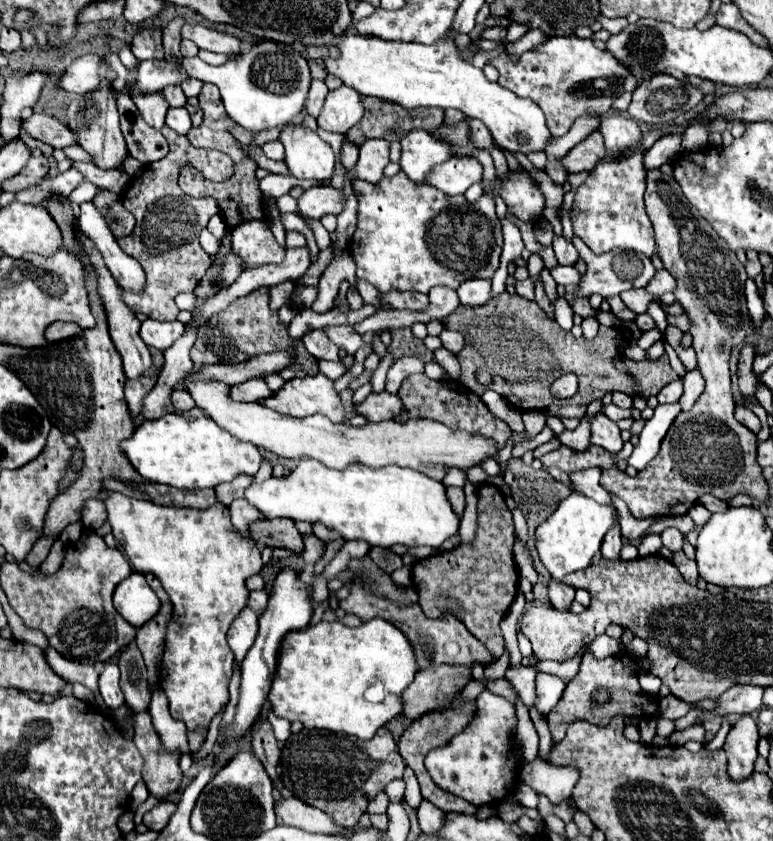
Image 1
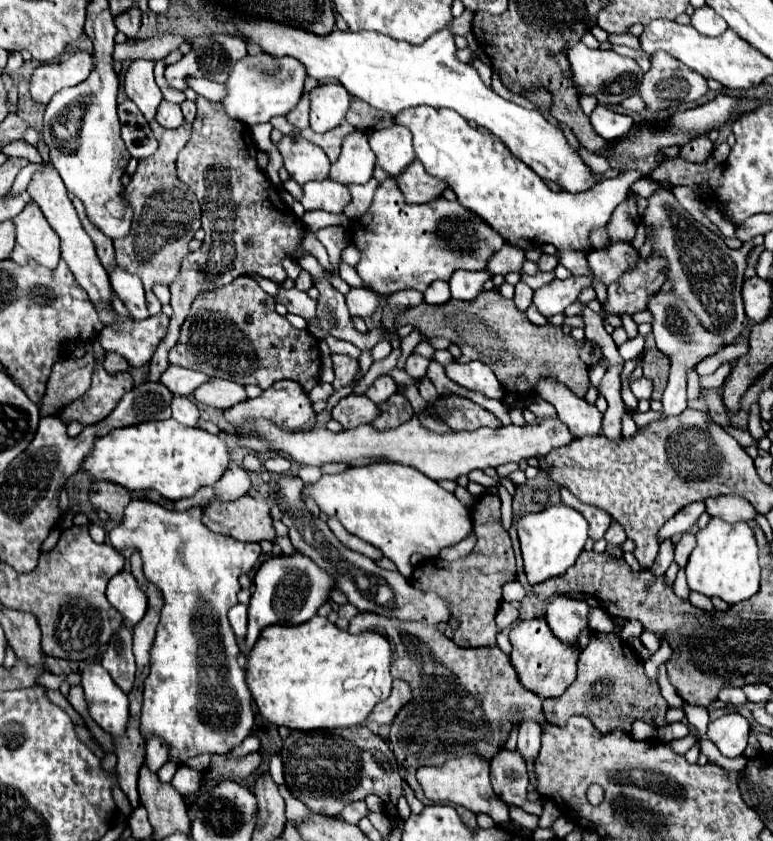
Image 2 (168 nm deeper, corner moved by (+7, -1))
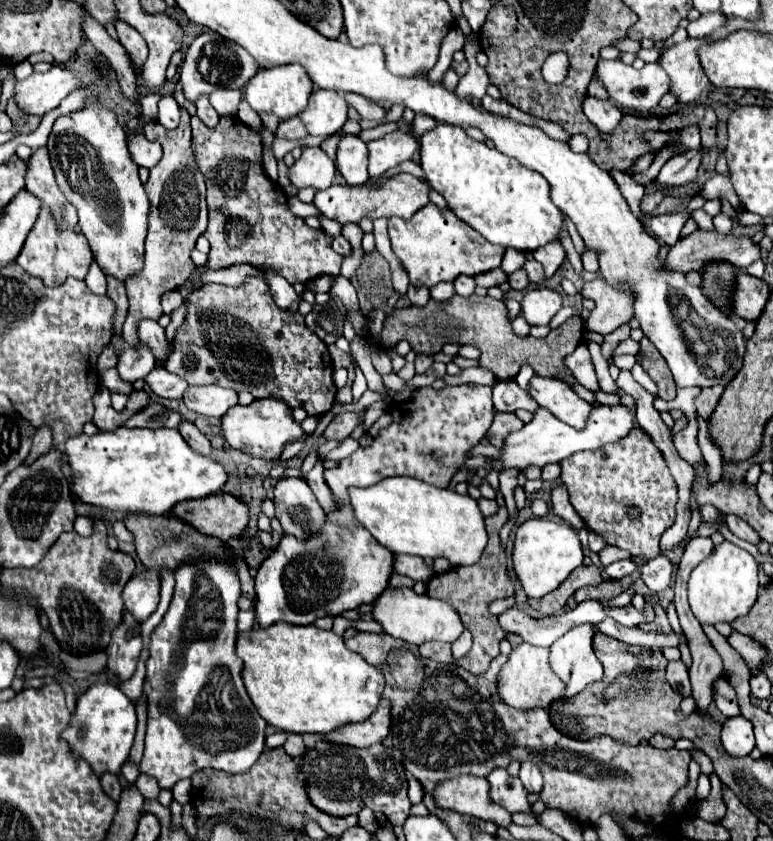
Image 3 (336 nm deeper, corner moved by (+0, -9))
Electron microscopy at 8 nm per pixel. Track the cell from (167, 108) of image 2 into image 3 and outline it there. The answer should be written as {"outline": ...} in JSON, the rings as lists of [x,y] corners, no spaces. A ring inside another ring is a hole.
{"outline":[[[164,95],[158,103],[160,107],[160,115],[158,115],[158,123],[164,125],[166,129],[176,129],[178,121],[180,121],[180,107],[174,101],[172,95]]]}

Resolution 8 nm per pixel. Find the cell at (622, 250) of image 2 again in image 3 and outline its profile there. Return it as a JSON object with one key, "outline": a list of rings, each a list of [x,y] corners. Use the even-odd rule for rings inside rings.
{"outline":[[[530,289],[522,299],[522,313],[530,325],[548,325],[562,303],[564,297],[552,289]]]}

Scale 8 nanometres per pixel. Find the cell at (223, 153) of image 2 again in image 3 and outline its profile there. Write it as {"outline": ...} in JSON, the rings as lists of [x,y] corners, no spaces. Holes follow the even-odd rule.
{"outline":[[[192,117],[192,149],[194,149],[194,157],[196,157],[196,165],[198,165],[198,169],[200,169],[200,173],[206,177],[206,187],[208,187],[208,229],[206,229],[206,233],[204,233],[204,237],[210,241],[210,253],[208,253],[208,261],[204,263],[204,265],[200,265],[200,267],[196,267],[194,271],[192,271],[192,275],[188,277],[188,281],[184,283],[184,287],[182,287],[182,295],[184,295],[184,301],[182,301],[182,305],[172,313],[172,321],[170,321],[170,325],[166,327],[166,341],[168,341],[168,353],[166,353],[166,357],[160,361],[160,365],[164,365],[164,361],[168,359],[168,355],[172,353],[172,349],[174,349],[174,335],[176,335],[176,329],[184,323],[184,317],[186,317],[186,307],[188,307],[188,293],[192,293],[194,289],[198,289],[200,285],[198,285],[198,281],[200,281],[200,277],[204,275],[204,273],[208,273],[208,271],[218,271],[218,269],[228,269],[228,267],[232,267],[232,265],[242,265],[242,263],[248,263],[248,265],[254,265],[254,267],[258,267],[258,269],[262,269],[262,267],[272,267],[276,273],[280,273],[290,285],[294,285],[294,283],[308,283],[310,279],[316,279],[316,277],[320,277],[320,275],[334,275],[334,277],[338,277],[340,275],[340,263],[342,263],[342,257],[338,255],[338,253],[334,253],[332,251],[332,237],[330,235],[326,235],[322,229],[312,229],[312,227],[308,227],[306,223],[304,223],[304,219],[302,217],[296,217],[296,215],[292,215],[292,211],[288,209],[288,195],[286,195],[286,191],[278,185],[278,183],[274,183],[268,175],[266,175],[266,171],[264,171],[264,165],[262,165],[262,137],[254,131],[254,129],[250,129],[248,125],[244,125],[238,117],[220,117],[220,123],[214,127],[214,129],[210,129],[210,127],[206,127],[198,117]]]}

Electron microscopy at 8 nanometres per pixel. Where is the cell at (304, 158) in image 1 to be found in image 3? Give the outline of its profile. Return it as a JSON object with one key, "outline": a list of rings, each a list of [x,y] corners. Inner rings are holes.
{"outline":[[[304,147],[300,159],[290,167],[290,181],[298,189],[314,187],[328,189],[334,183],[334,161],[320,147]]]}

